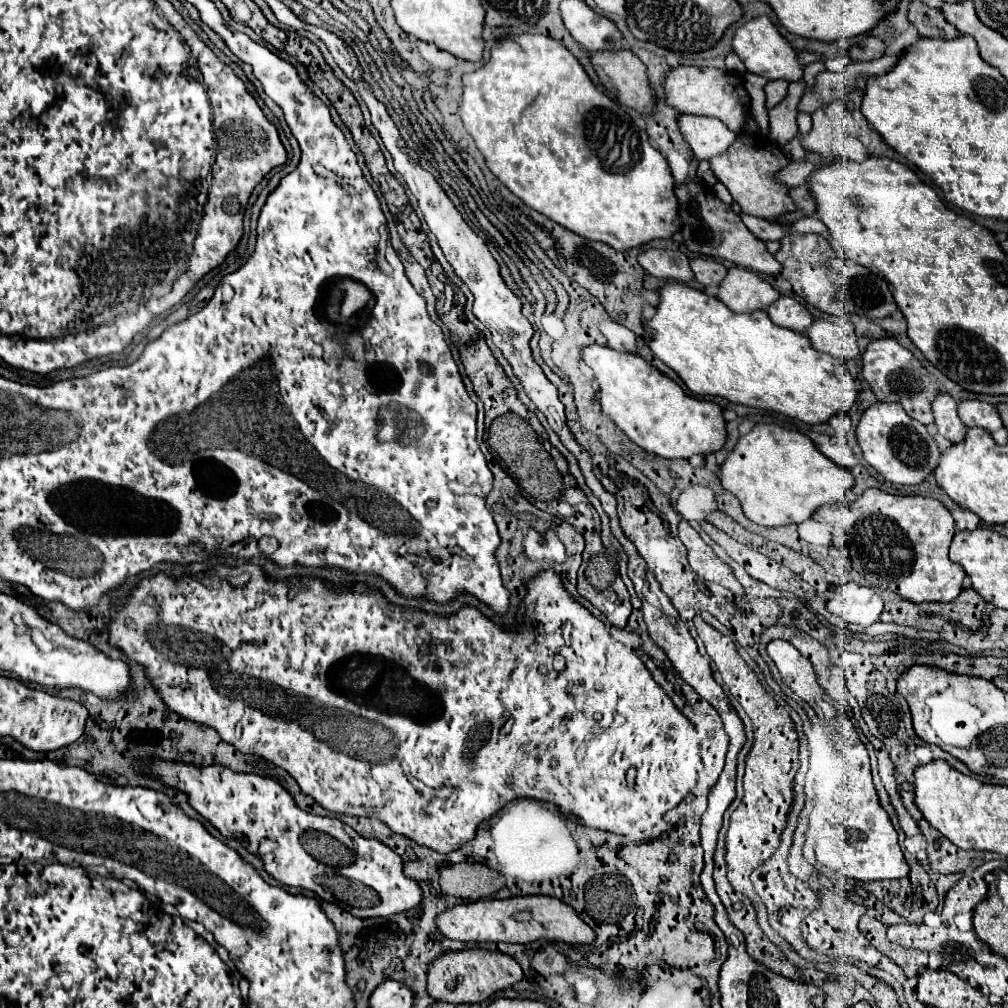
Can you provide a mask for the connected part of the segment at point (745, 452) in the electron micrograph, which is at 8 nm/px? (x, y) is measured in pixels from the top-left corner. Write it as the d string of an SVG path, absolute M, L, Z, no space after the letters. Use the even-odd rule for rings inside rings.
M756 423L750 433L742 435L718 471L726 491L738 497L744 515L762 527L780 527L802 523L822 505L840 503L854 485L848 469L824 457L814 443L776 423Z

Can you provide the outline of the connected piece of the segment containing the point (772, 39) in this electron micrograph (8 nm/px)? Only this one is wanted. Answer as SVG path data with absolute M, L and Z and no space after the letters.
M766 15L754 17L754 19L746 21L744 25L740 25L734 33L732 49L742 59L742 63L746 65L746 69L750 73L756 73L756 75L762 75L768 79L786 79L786 81L798 81L802 77L802 65L796 59L796 51L778 33L774 23Z

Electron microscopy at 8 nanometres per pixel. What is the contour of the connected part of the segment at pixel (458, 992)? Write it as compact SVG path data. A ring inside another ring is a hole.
M484 949L450 951L438 957L428 971L428 993L438 1001L450 1003L482 1003L496 991L516 985L522 979L522 967L504 953Z

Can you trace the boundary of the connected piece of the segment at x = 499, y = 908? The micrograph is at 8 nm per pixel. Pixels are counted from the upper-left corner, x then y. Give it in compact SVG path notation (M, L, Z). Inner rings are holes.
M526 895L510 899L484 899L456 905L438 915L438 929L444 937L462 943L532 943L532 941L566 941L570 945L592 945L596 933L578 913L556 897Z

